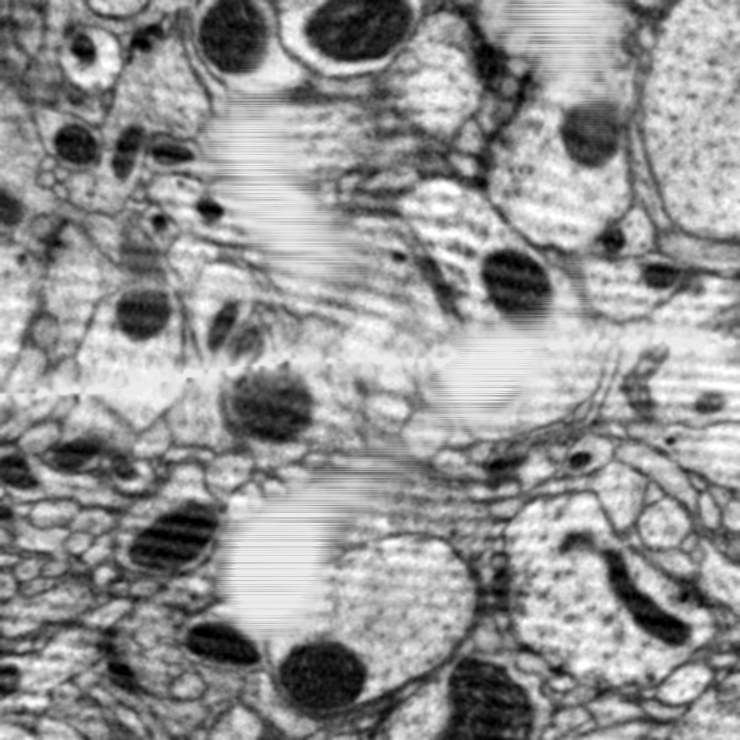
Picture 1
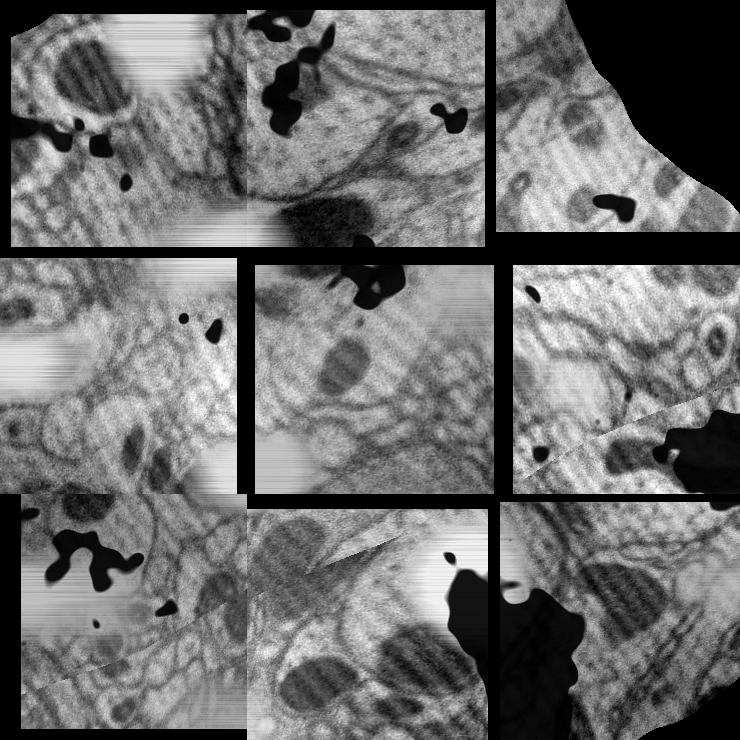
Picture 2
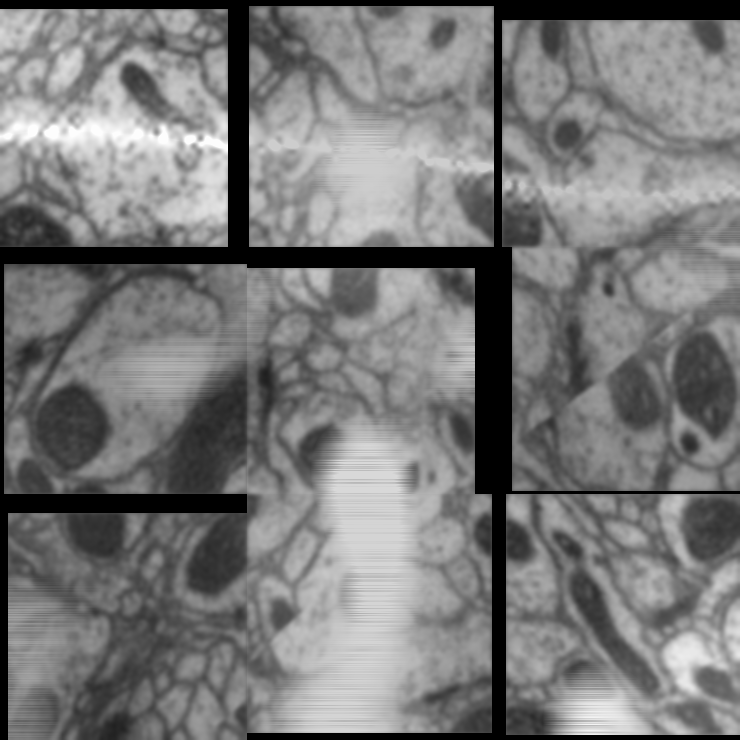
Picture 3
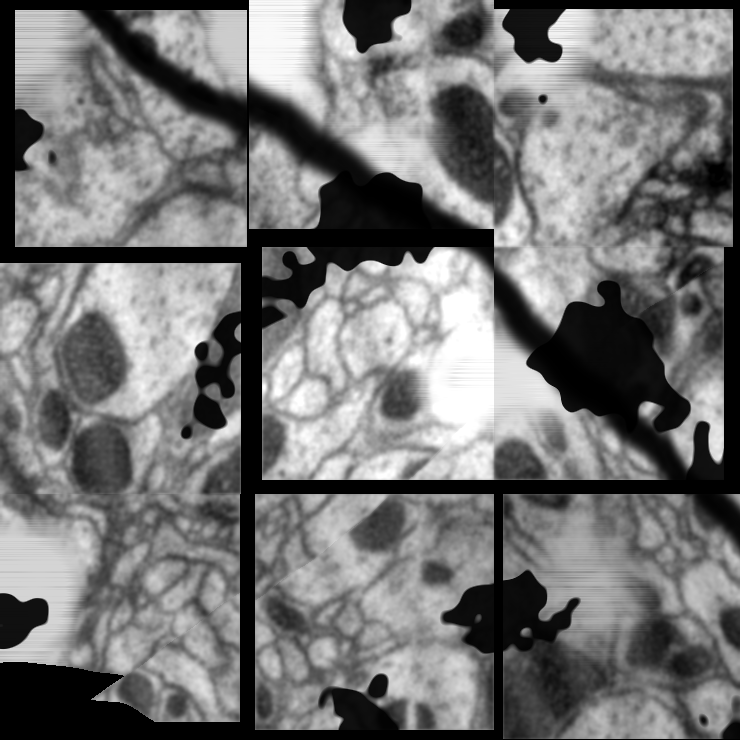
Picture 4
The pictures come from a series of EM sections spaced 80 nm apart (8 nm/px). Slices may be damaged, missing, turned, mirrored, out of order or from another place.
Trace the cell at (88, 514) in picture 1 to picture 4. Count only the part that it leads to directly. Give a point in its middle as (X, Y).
(212, 594)

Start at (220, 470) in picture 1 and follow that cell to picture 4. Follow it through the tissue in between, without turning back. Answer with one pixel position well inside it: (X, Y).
(310, 397)

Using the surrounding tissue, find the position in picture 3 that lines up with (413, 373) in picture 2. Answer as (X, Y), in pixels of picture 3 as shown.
(327, 223)

